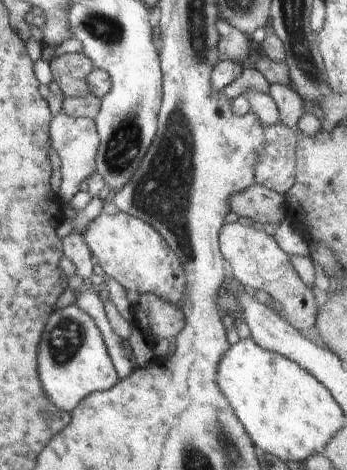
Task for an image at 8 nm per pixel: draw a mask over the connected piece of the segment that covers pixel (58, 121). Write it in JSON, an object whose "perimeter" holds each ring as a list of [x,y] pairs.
{"perimeter":[[[61,111],[51,118],[49,135],[51,147],[59,155],[61,161],[62,178],[59,198],[63,201],[71,201],[80,191],[80,184],[96,172],[95,156],[100,146],[100,137],[94,119],[75,117]]]}

